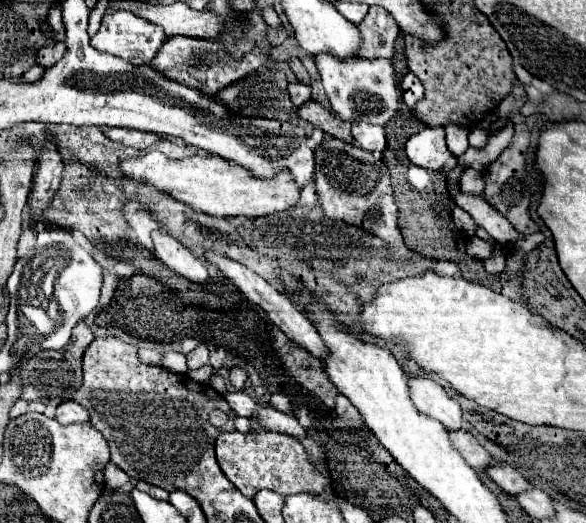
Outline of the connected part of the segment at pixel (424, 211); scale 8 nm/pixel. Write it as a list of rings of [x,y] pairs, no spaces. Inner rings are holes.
[[[402,105],[398,109],[398,113],[394,115],[394,119],[390,123],[386,123],[384,131],[386,131],[386,151],[384,151],[384,163],[390,171],[392,177],[392,187],[394,187],[394,197],[396,197],[396,205],[398,205],[398,227],[402,231],[404,243],[408,249],[418,251],[426,257],[432,259],[444,259],[444,261],[452,261],[458,263],[462,269],[462,277],[480,285],[490,287],[492,291],[500,291],[500,279],[498,275],[490,275],[484,271],[482,261],[470,257],[466,253],[466,235],[464,231],[456,229],[456,225],[452,223],[452,215],[444,209],[444,203],[440,199],[444,199],[448,195],[448,185],[434,185],[436,183],[436,173],[428,171],[426,175],[422,173],[420,167],[412,165],[408,161],[408,157],[404,155],[404,143],[408,139],[408,135],[414,135],[416,131],[422,131],[424,125],[420,121],[416,121],[410,113],[410,109],[406,105]],[[420,179],[424,179],[424,185],[420,185]]]

